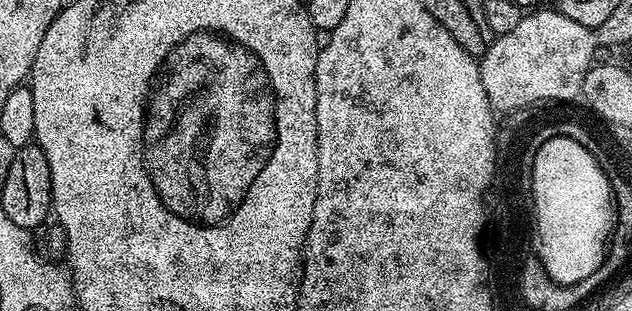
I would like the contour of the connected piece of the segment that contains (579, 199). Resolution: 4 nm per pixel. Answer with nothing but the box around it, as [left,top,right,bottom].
[531,138,614,285]

